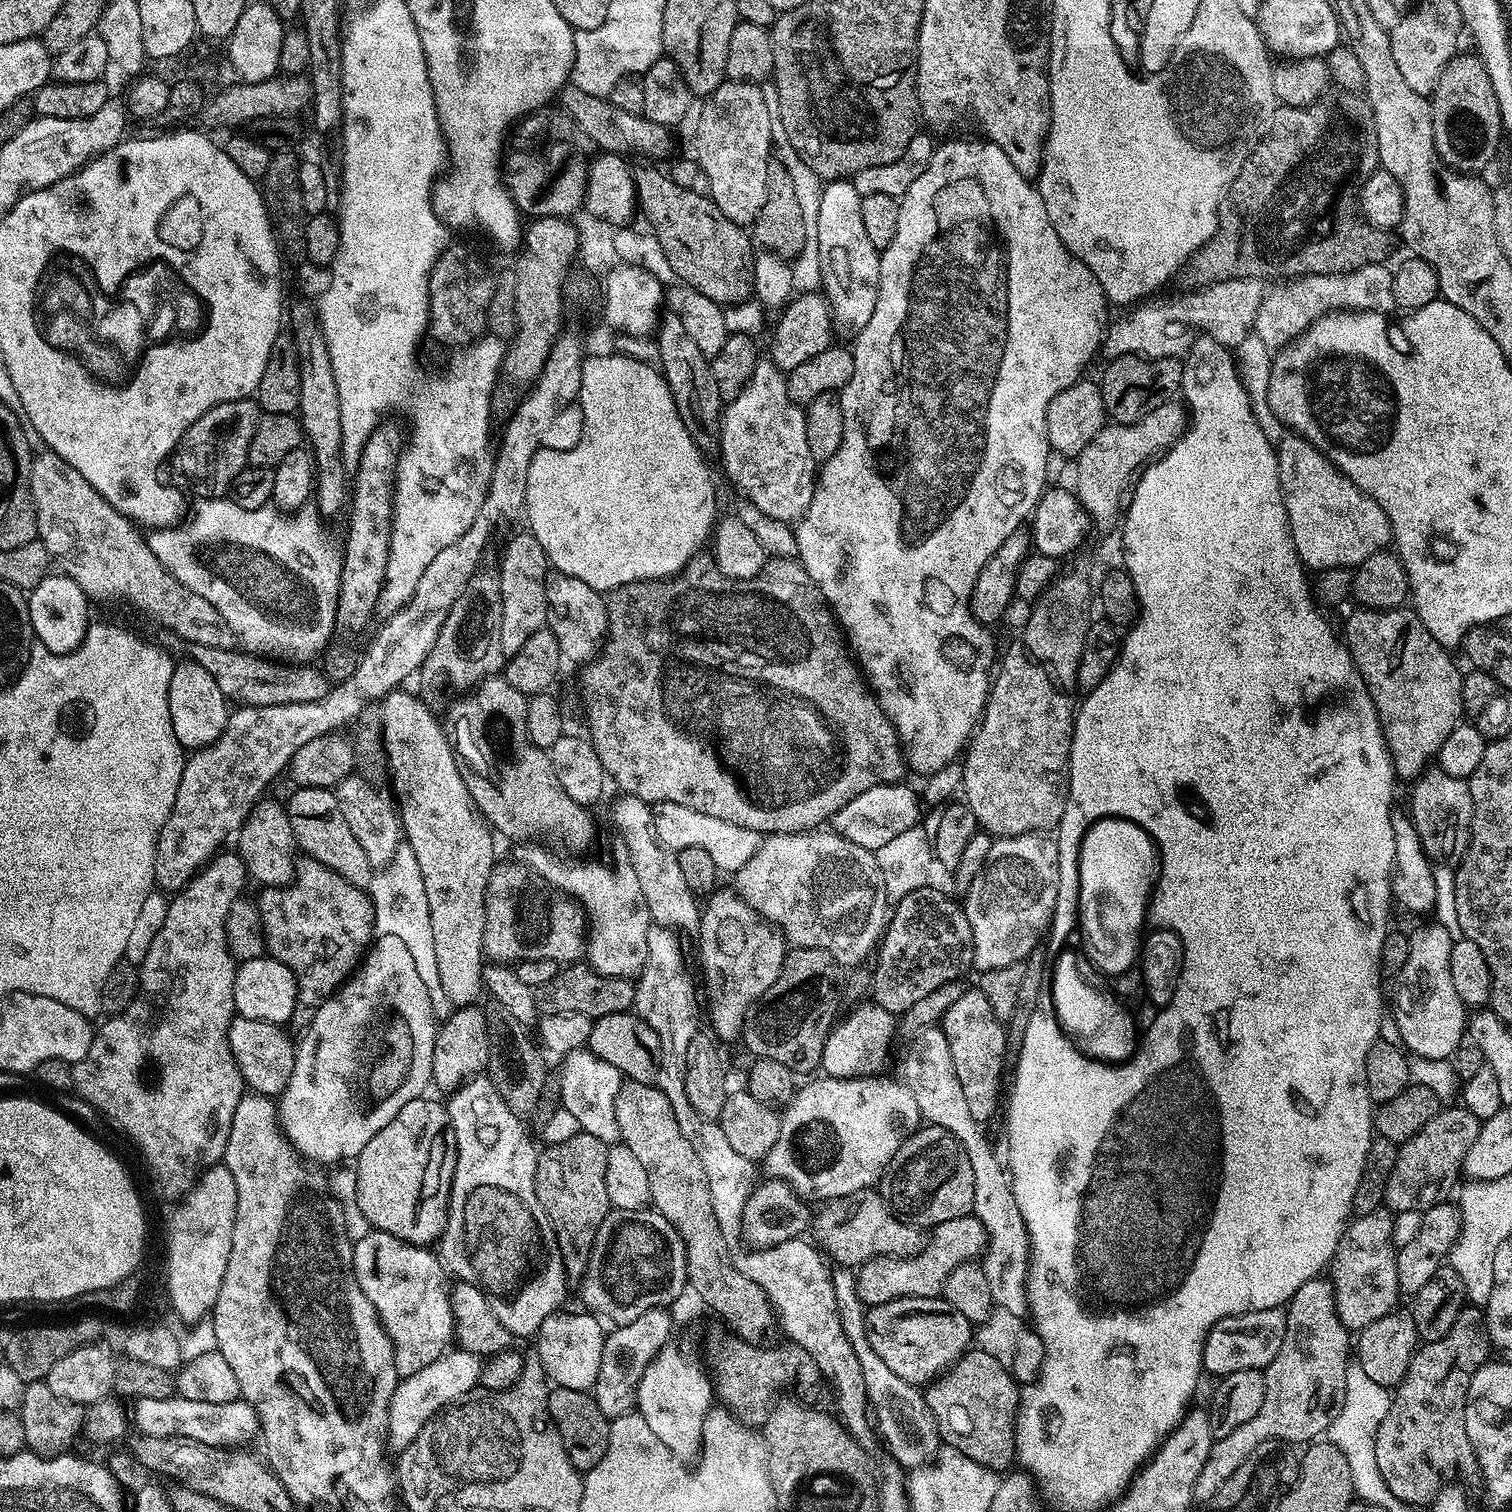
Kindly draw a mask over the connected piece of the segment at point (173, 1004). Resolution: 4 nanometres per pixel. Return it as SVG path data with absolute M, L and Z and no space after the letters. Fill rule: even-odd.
M221 850L208 861L207 865L193 876L185 888L181 888L168 901L166 910L166 922L162 922L162 930L154 934L154 942L150 942L150 950L146 950L146 958L138 965L138 987L136 997L121 1012L109 1015L104 1025L95 1029L90 1050L86 1050L86 1058L82 1058L77 1064L72 1065L72 1088L75 1095L84 1099L93 1106L100 1116L109 1116L130 1139L136 1143L138 1151L144 1155L146 1163L152 1167L160 1188L168 1196L182 1198L200 1179L200 1175L207 1168L219 1164L224 1159L226 1150L226 1138L230 1132L230 1122L234 1116L234 1110L238 1108L238 1102L246 1095L246 1085L240 1076L238 1066L234 1062L234 1054L230 1054L230 1042L228 1041L228 1027L232 1021L236 1007L234 1006L234 978L236 977L237 961L232 959L228 952L226 942L226 914L230 914L230 906L235 900L241 899L246 881L244 864L235 851Z

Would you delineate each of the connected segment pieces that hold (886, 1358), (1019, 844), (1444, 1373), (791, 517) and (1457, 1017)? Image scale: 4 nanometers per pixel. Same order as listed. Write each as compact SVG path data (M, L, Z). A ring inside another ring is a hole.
M935 1296L898 1298L871 1305L864 1313L864 1337L870 1350L898 1378L913 1386L927 1385L964 1355L969 1347L968 1338L970 1342L970 1332L968 1336L965 1327L965 1321L949 1308L948 1301Z
M1027 832L993 839L987 860L976 876L967 881L968 893L962 899L962 907L968 923L970 960L972 956L977 973L1019 965L1049 931L1058 898L1058 850L1055 839L1046 837L1038 832Z
M1465 1306L1442 1338L1417 1347L1406 1374L1391 1393L1390 1410L1386 1410L1374 1442L1378 1474L1394 1498L1413 1506L1428 1506L1445 1484L1457 1479L1456 1471L1477 1471L1476 1455L1466 1434L1466 1390L1470 1390L1470 1378L1489 1359L1488 1326L1483 1311L1476 1306Z
M770 358L757 359L748 373L748 379L740 387L740 393L731 397L723 405L718 429L718 448L720 444L720 464L728 475L728 480L737 488L739 495L758 506L762 513L772 519L785 522L799 520L804 507L810 502L812 491L816 488L817 465L806 443L806 418L804 408L788 397L786 376Z
M1437 922L1411 929L1408 941L1410 954L1406 954L1406 966L1396 973L1392 996L1390 992L1390 1016L1395 1023L1399 1043L1413 1057L1448 1060L1454 1054L1458 1042L1466 1035L1466 1005L1454 990L1450 976L1453 942L1447 930Z

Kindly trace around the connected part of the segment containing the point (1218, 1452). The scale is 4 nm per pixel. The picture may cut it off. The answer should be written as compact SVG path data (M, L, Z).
M1324 1278L1307 1280L1286 1305L1286 1334L1282 1338L1282 1350L1278 1350L1278 1354L1274 1354L1274 1362L1270 1362L1270 1366L1263 1369L1264 1401L1258 1414L1254 1414L1250 1422L1242 1422L1238 1430L1230 1430L1230 1434L1219 1437L1213 1443L1210 1454L1202 1466L1202 1472L1198 1474L1194 1482L1193 1497L1201 1501L1210 1499L1222 1486L1222 1482L1226 1482L1226 1478L1232 1476L1234 1470L1238 1470L1238 1466L1242 1466L1244 1459L1262 1442L1277 1439L1281 1442L1291 1442L1293 1445L1300 1443L1303 1445L1327 1433L1329 1426L1332 1425L1332 1417L1338 1408L1338 1397L1344 1390L1344 1375L1349 1363L1350 1329L1338 1318L1331 1283Z

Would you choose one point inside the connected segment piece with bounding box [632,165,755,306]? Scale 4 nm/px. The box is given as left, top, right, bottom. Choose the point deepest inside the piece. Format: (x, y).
(712, 255)

